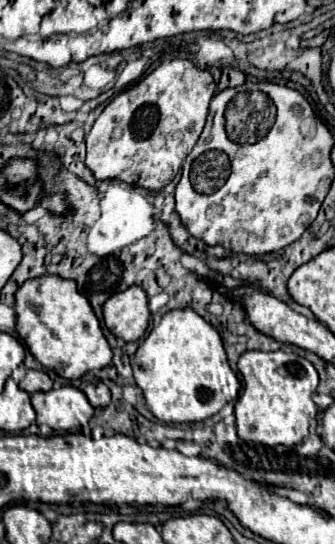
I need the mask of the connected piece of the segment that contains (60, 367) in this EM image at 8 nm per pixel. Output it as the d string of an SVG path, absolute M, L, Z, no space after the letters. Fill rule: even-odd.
M46 274L36 278L36 282L24 282L16 290L16 332L30 348L32 356L48 370L54 370L66 380L76 380L88 370L98 370L110 364L112 350L104 338L102 326L88 306L76 282L66 278L56 278L56 274Z

